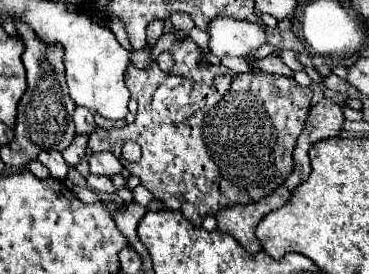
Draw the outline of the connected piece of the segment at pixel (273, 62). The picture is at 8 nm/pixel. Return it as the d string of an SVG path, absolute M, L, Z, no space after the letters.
M270 54L263 58L263 60L256 61L255 59L250 59L249 62L252 65L253 71L268 71L268 73L284 77L292 77L292 73L294 73L292 69L286 67L280 56L277 55Z

